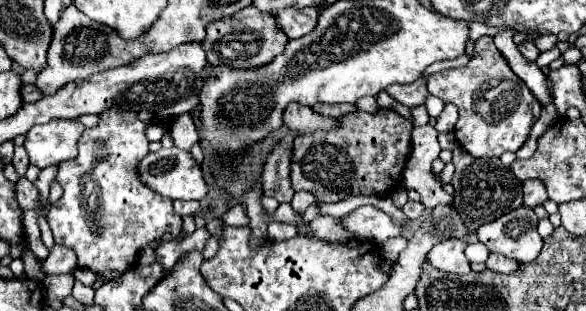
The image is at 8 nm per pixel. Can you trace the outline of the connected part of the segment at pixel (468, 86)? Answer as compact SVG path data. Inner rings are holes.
M483 36L475 42L475 58L455 70L443 70L427 80L429 94L443 102L453 102L459 108L459 120L455 124L455 136L461 148L477 158L495 158L503 152L517 152L529 138L533 124L537 122L543 106L509 70L503 56L493 44L493 36Z

